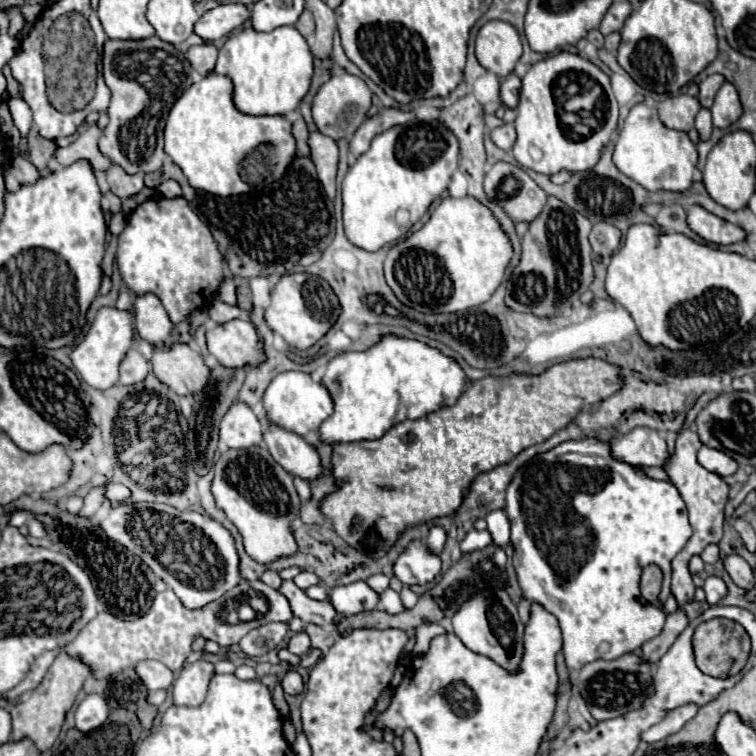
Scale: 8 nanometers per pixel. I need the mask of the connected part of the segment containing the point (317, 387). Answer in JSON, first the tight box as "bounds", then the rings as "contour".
{"bounds":[263,371,333,437],"contour":[[[303,371],[279,373],[265,391],[263,407],[265,407],[267,421],[275,425],[283,425],[285,429],[299,433],[301,437],[307,437],[313,431],[317,431],[319,425],[333,413],[333,401],[331,401],[327,387],[323,383],[313,381],[311,375]]]}

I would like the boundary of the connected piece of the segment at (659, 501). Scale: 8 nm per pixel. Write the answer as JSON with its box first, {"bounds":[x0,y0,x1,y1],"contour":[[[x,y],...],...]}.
{"bounds":[505,437,693,671],"contour":[[[583,437],[535,455],[519,467],[507,487],[505,513],[511,523],[511,545],[515,549],[513,567],[525,597],[517,605],[519,617],[527,623],[531,601],[539,601],[559,619],[563,653],[571,671],[579,671],[585,663],[595,659],[617,659],[661,633],[665,611],[641,597],[639,577],[643,567],[653,563],[659,565],[663,571],[659,603],[665,603],[671,593],[671,561],[693,533],[687,519],[687,507],[675,485],[651,479],[639,465],[615,459],[609,443],[599,441],[597,437]]]}

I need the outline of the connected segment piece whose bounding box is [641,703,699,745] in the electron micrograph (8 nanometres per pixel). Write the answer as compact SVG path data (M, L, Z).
M687 703L687 705L681 705L677 709L667 711L659 723L655 723L653 727L649 727L647 731L641 733L641 741L651 745L651 743L657 743L657 741L677 733L697 713L697 709L699 709L697 703Z

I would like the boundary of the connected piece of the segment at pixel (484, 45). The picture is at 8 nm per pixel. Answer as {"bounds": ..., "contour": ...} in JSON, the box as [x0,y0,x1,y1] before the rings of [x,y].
{"bounds":[477,21,523,79],"contour":[[[487,21],[477,33],[477,61],[501,79],[513,71],[515,63],[521,57],[521,51],[523,47],[519,41],[519,33],[513,25],[507,25],[505,21]]]}

